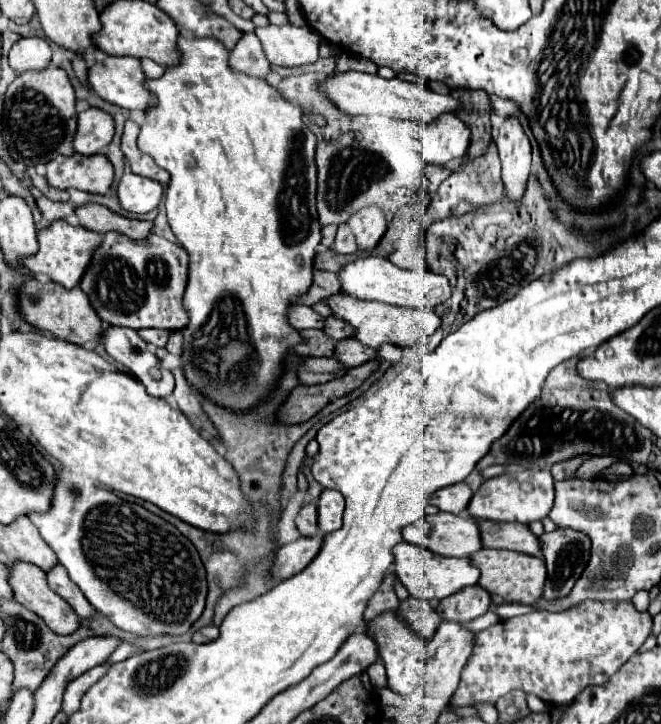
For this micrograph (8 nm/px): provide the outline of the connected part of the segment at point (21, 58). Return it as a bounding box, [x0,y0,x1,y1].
[9,37,51,71]

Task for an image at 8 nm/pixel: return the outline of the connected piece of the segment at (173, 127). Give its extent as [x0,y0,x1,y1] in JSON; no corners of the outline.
[139,33,321,409]

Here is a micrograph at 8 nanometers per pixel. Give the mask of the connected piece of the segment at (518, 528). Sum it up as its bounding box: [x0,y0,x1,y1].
[479,521,541,555]

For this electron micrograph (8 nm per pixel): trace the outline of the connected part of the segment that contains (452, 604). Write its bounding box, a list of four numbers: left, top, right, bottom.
[437,585,491,623]

